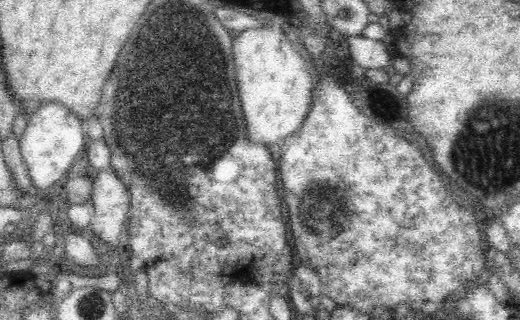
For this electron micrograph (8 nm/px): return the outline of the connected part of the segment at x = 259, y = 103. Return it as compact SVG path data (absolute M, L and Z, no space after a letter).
M272 24L241 31L232 42L245 133L249 141L265 147L283 142L301 126L313 92L313 77L306 60L291 47L282 31Z

